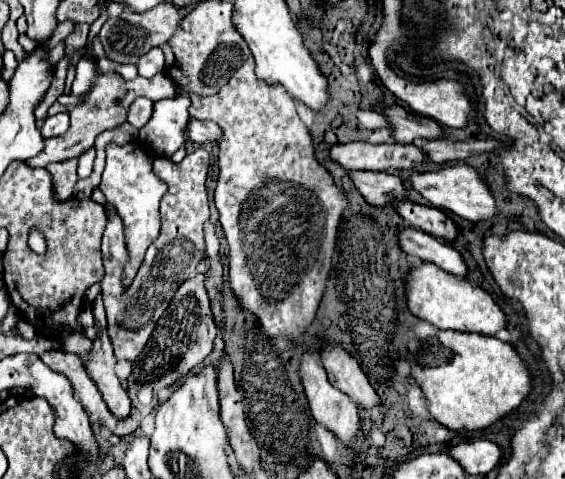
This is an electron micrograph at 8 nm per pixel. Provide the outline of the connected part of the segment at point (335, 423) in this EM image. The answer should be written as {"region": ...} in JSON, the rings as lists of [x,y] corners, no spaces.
{"region":[[[306,351],[302,353],[300,357],[300,367],[298,367],[298,375],[302,379],[302,387],[304,387],[304,393],[306,393],[306,399],[308,399],[308,407],[310,407],[310,413],[312,417],[326,425],[336,437],[340,437],[342,441],[352,441],[360,429],[360,419],[358,419],[358,407],[354,401],[350,401],[350,397],[342,391],[338,391],[336,387],[330,385],[326,373],[324,373],[324,367],[322,363],[318,361],[316,353],[312,351]]]}

